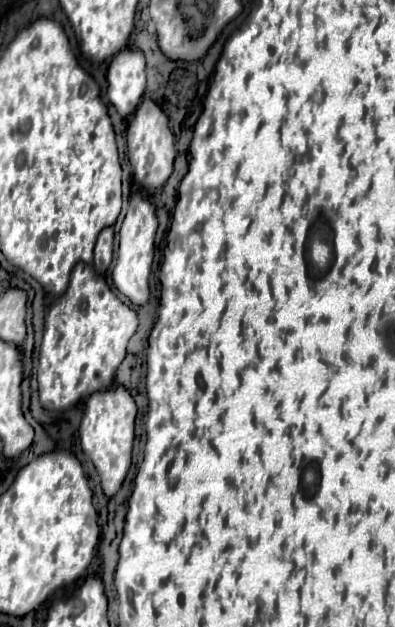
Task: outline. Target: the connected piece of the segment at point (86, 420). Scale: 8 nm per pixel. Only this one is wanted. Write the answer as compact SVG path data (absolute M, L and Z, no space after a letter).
M124 386L100 390L100 394L92 394L92 398L88 398L84 406L84 416L80 422L80 444L84 454L96 466L106 496L114 496L118 492L130 468L134 444L134 420L136 404Z

